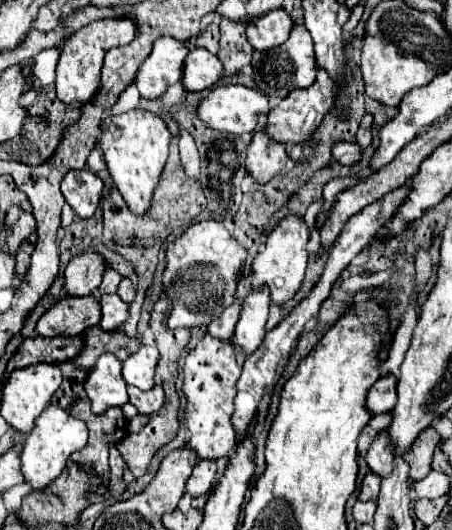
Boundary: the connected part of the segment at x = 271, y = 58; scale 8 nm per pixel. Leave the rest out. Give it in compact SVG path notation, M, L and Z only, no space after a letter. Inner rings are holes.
M294 25L288 41L276 49L268 51L256 51L252 59L252 69L254 69L254 81L256 87L268 95L270 99L278 101L292 93L294 89L300 87L310 87L316 79L316 57L314 57L314 43L310 33L306 31L304 25Z

